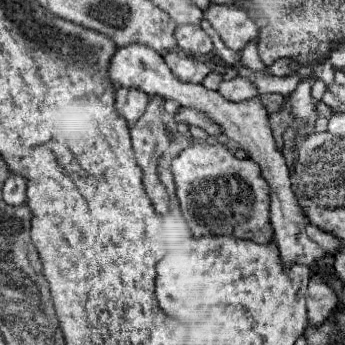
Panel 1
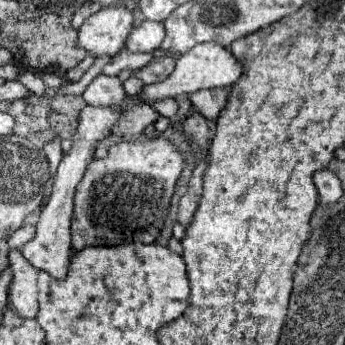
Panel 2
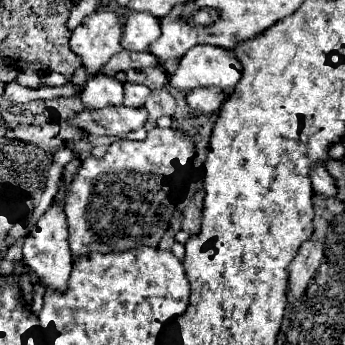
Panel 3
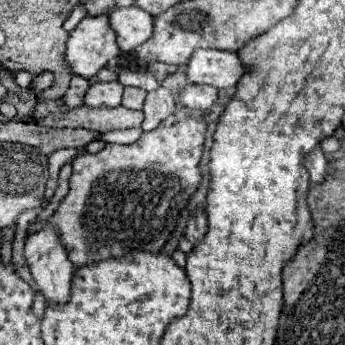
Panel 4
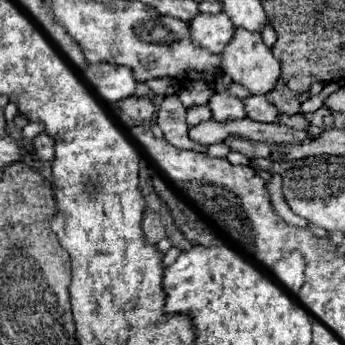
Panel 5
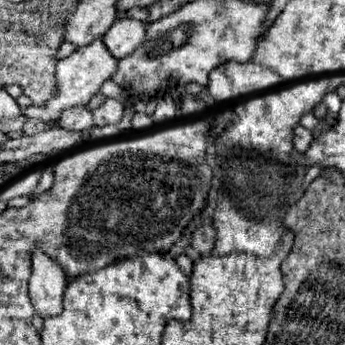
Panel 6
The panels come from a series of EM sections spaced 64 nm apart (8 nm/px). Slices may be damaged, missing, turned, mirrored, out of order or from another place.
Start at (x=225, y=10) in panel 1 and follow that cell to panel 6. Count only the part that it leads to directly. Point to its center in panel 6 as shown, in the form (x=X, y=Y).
(x=79, y=77)

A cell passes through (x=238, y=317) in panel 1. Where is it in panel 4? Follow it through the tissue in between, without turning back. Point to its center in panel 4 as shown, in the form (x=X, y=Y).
(x=106, y=340)

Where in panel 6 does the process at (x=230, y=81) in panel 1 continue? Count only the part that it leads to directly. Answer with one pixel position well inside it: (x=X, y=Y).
(x=112, y=111)

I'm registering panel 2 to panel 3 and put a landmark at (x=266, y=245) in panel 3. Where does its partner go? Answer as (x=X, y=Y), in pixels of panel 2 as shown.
(x=266, y=245)

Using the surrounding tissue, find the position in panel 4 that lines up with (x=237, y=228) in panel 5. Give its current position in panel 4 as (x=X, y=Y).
(x=94, y=216)

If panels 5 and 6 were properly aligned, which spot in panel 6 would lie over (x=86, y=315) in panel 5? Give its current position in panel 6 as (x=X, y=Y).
(x=260, y=313)

